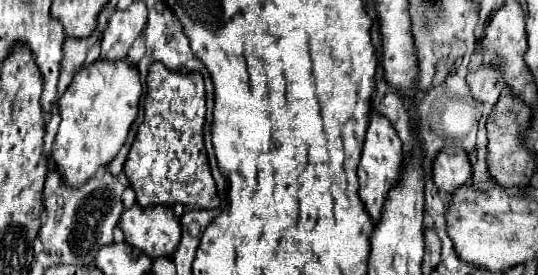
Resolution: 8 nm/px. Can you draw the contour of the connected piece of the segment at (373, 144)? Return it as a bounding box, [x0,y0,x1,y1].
[357,111,403,223]

